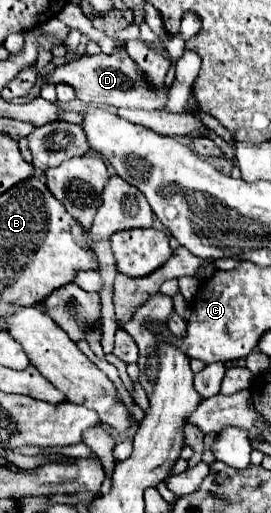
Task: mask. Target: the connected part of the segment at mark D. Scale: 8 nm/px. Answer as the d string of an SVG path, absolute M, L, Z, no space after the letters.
M118 49L116 53L112 55L86 55L78 61L72 61L68 65L60 65L60 67L54 67L44 83L66 83L66 85L74 85L76 89L76 97L80 101L86 101L86 103L96 103L96 105L106 105L106 107L112 107L112 109L118 109L118 107L140 107L140 109L164 109L166 101L168 101L168 89L162 87L162 89L148 89L148 85L144 83L144 77L140 77L138 73L138 67L132 63L132 59L128 57L126 49Z

